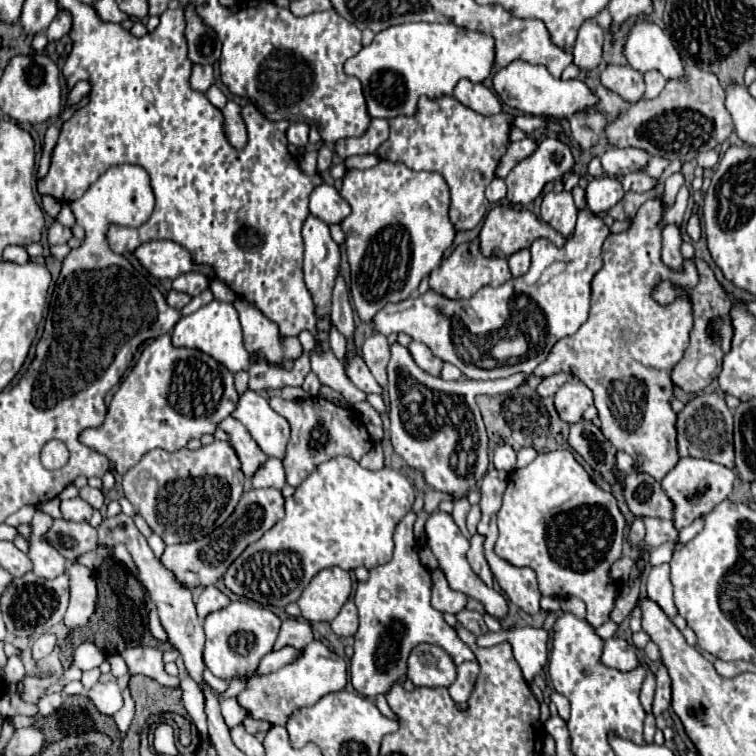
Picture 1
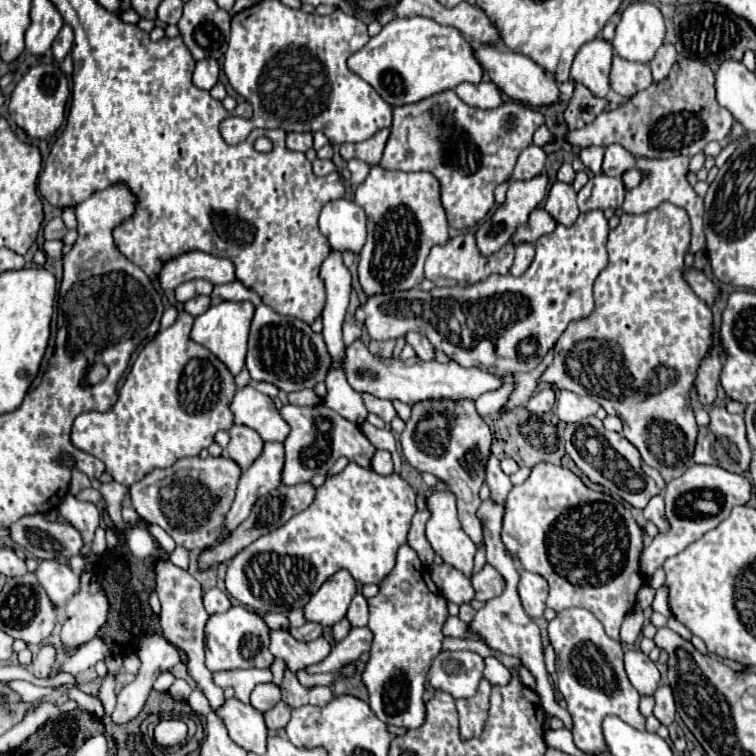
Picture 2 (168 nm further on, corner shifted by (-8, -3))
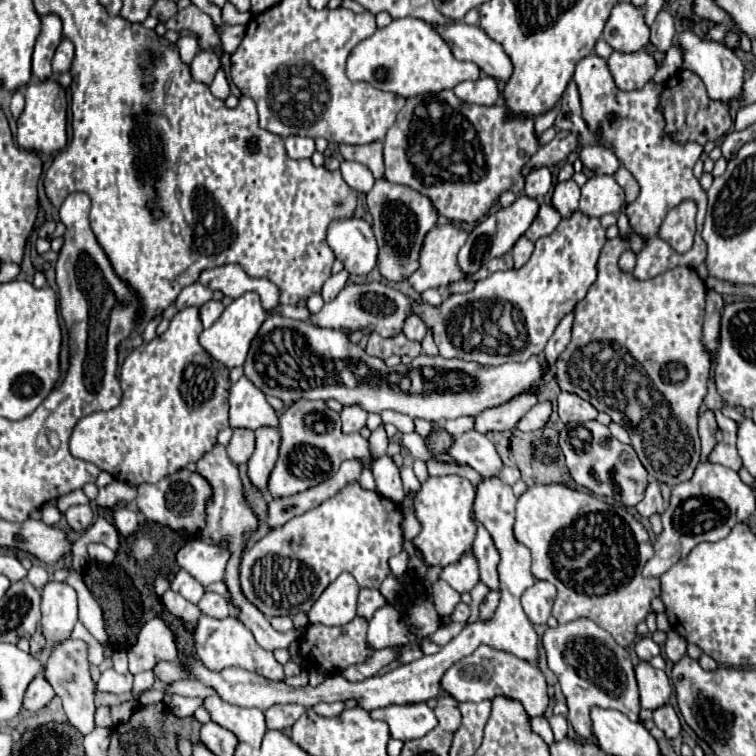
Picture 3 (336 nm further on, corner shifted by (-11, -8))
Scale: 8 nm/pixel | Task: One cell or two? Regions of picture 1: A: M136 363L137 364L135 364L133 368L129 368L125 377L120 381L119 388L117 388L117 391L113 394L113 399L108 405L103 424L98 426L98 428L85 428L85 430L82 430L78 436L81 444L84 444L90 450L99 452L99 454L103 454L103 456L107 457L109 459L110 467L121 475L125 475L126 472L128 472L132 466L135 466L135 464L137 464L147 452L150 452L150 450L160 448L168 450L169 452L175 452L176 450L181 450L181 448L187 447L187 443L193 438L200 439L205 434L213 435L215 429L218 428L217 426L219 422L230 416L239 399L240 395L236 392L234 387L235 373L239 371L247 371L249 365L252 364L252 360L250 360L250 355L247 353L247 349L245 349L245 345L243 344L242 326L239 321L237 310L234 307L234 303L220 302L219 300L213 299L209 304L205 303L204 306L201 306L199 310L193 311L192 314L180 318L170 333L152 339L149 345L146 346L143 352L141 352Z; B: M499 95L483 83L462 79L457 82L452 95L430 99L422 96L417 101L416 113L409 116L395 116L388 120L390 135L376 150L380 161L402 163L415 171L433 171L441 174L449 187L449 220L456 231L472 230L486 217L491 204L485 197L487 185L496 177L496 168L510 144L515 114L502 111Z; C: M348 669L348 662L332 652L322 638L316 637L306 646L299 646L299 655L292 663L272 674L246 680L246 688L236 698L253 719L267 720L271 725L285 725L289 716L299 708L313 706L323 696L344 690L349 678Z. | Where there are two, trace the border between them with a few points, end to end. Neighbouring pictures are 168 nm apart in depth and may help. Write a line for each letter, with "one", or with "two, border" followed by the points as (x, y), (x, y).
A: two, border (171, 332), (171, 341), (175, 345), (200, 349), (222, 363), (234, 374)
B: two, border (452, 95), (464, 105), (483, 115), (493, 115), (501, 111)
C: one

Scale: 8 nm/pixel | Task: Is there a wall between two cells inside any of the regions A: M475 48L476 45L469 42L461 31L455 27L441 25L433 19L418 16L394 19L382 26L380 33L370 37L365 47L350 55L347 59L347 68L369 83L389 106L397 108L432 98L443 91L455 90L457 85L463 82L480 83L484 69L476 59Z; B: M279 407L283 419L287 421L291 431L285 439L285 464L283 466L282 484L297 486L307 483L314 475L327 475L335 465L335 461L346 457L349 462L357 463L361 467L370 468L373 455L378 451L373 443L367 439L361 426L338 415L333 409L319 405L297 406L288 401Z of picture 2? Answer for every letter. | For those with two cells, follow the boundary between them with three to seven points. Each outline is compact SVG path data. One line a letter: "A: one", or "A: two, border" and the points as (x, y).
A: one
B: one

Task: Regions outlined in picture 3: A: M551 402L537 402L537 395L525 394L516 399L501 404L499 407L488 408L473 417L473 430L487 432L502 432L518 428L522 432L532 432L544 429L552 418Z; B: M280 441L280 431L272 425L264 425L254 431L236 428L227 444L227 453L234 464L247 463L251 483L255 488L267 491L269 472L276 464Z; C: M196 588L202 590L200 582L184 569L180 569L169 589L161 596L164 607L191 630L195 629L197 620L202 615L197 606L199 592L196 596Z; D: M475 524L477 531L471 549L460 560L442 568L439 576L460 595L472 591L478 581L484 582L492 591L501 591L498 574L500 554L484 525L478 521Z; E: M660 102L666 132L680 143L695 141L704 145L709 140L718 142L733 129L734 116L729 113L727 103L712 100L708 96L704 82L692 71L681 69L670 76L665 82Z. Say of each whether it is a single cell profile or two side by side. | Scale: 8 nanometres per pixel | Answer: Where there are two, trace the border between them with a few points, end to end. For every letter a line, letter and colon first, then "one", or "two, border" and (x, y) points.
A: two, border (537, 403), (517, 422), (515, 427)
B: two, border (253, 431), (254, 447), (247, 462)
C: two, border (169, 589), (183, 597), (196, 603)
D: two, border (470, 549), (473, 551), (476, 559), (480, 580)
E: one

